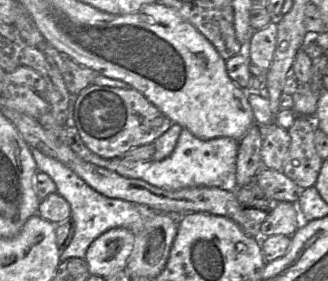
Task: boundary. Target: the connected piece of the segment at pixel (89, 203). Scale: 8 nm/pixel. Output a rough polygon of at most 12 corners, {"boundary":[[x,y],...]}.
{"boundary":[[36,148],[37,170],[70,205],[75,232],[60,261],[85,258],[114,228],[135,231],[145,206],[108,198]]}

